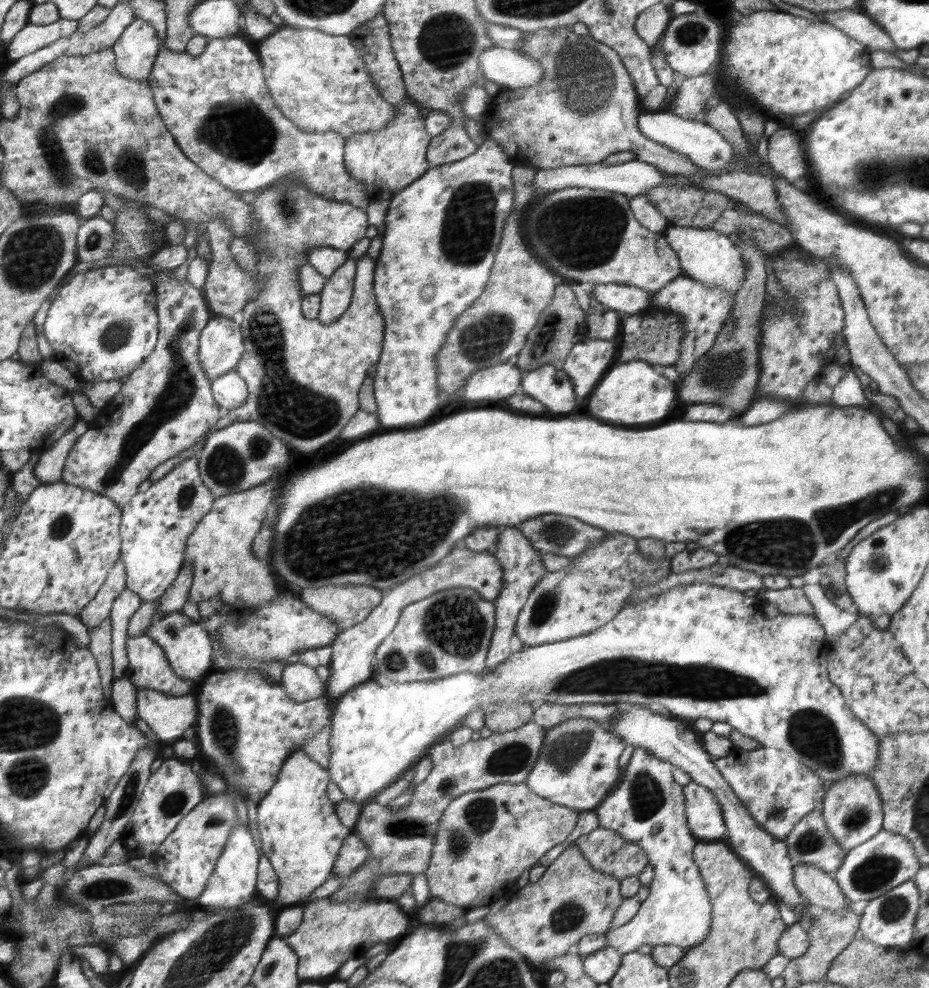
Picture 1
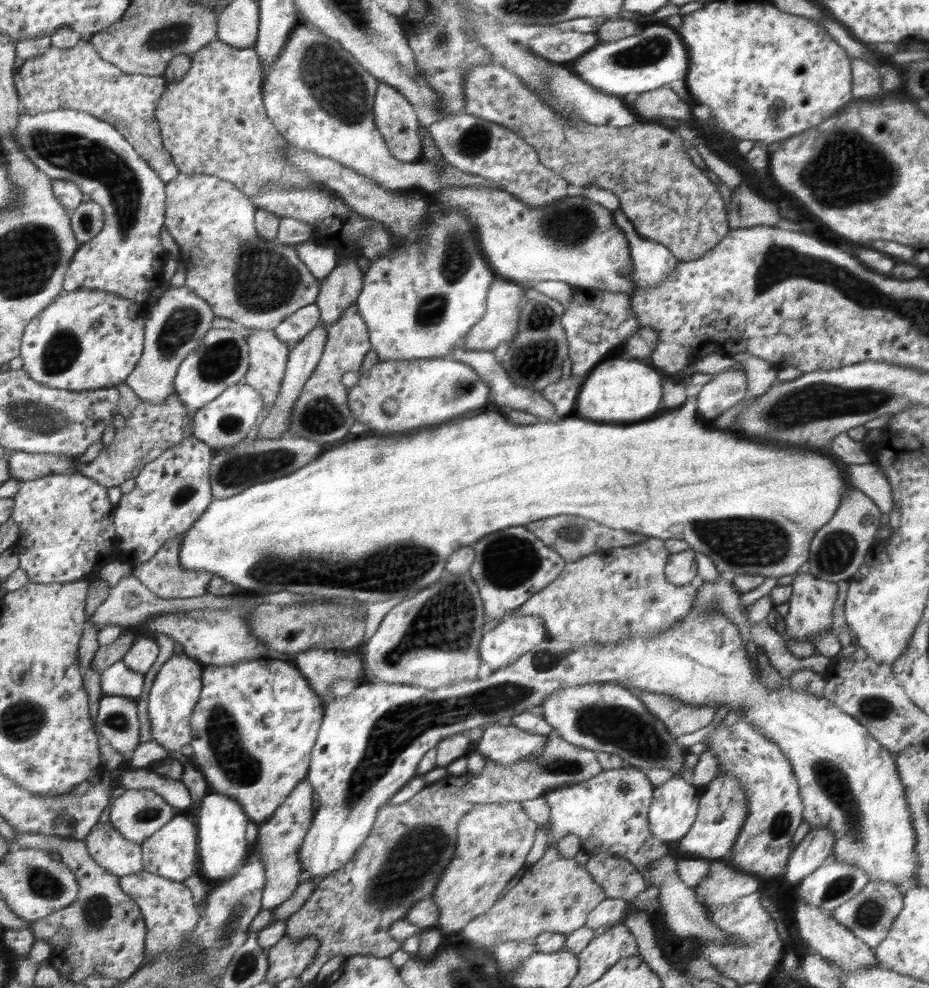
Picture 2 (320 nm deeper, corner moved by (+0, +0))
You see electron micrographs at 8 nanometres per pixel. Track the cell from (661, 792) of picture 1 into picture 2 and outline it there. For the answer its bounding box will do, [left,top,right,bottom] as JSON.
[526,766,674,874]

